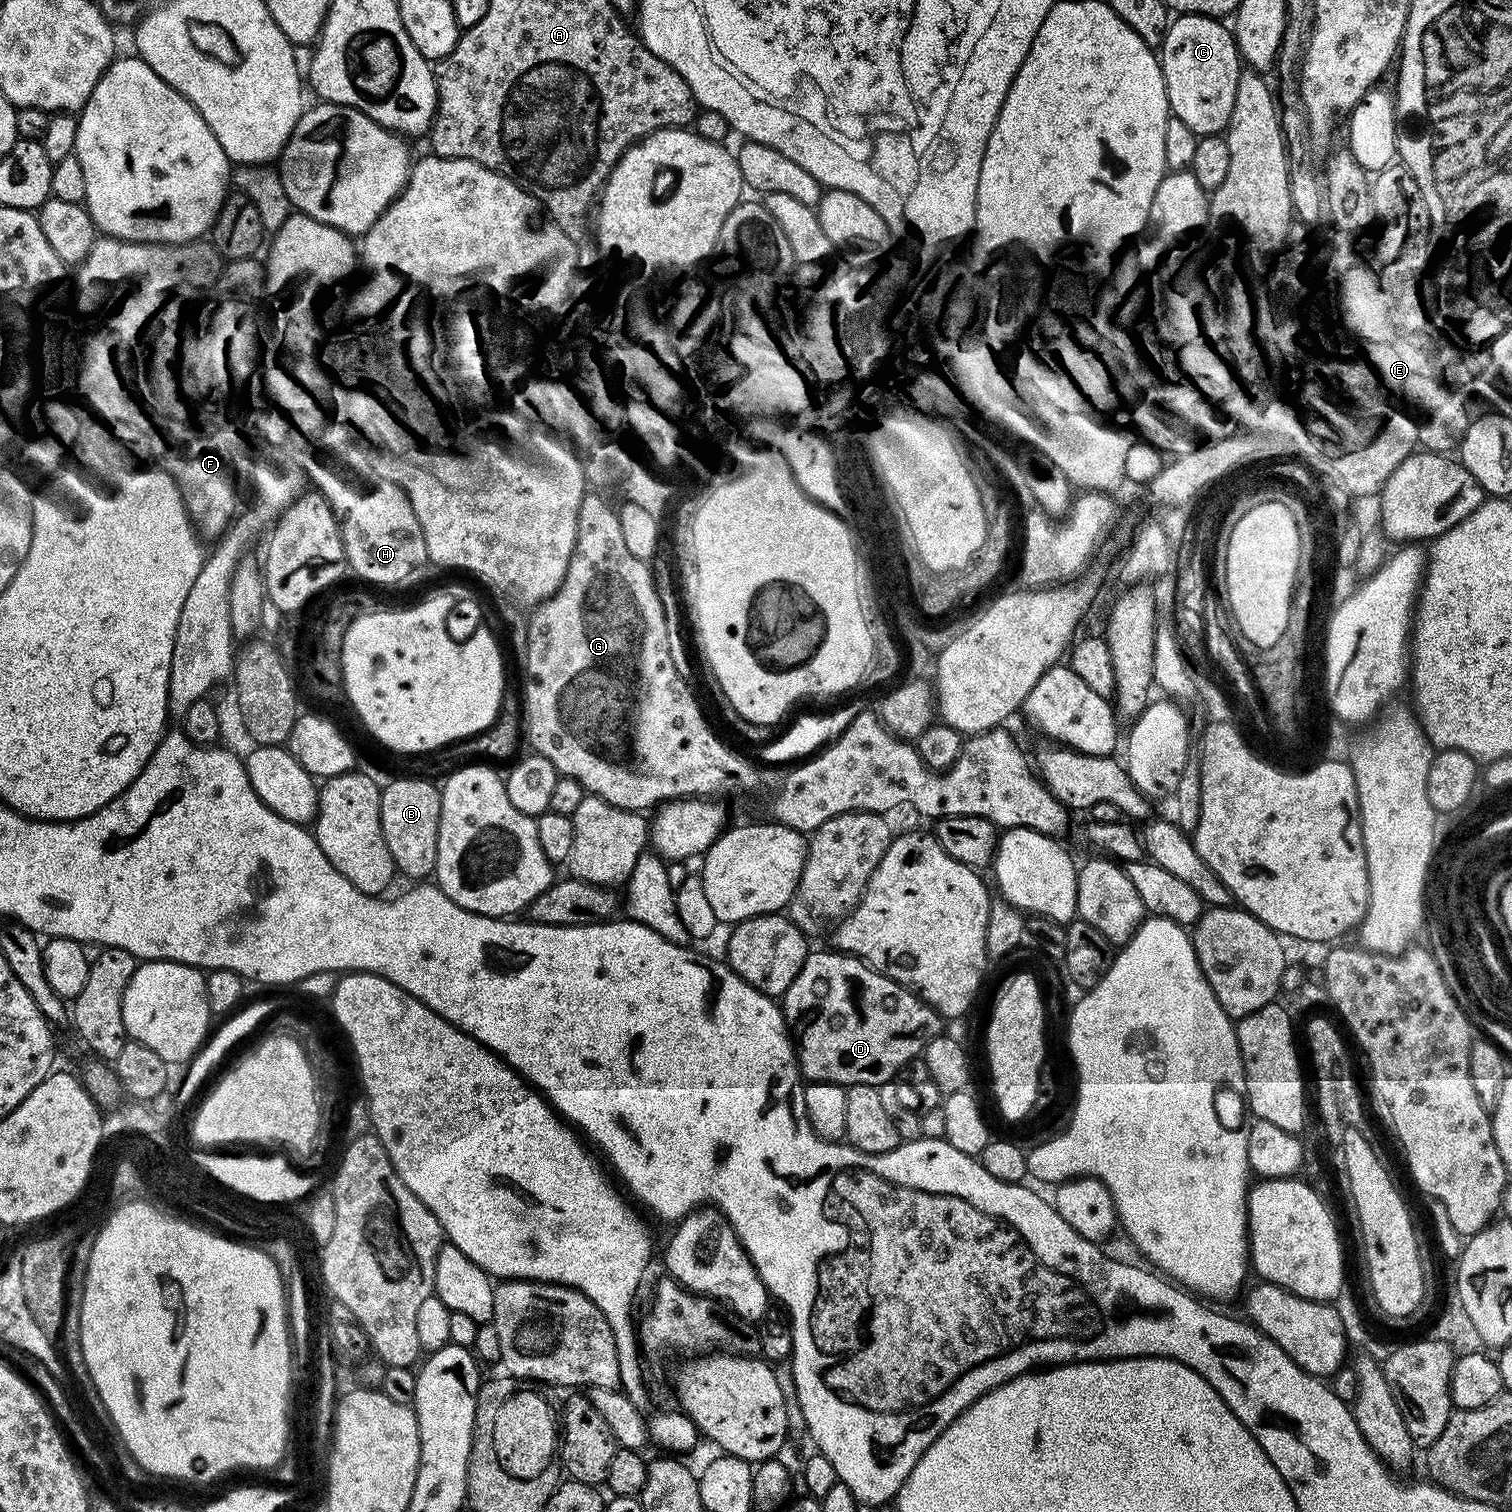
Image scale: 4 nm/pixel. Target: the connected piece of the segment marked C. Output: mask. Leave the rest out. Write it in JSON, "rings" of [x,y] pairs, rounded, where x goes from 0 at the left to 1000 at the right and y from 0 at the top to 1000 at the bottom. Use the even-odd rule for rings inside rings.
{"rings":[[[778,10],[773,15],[772,21],[767,28],[766,39],[767,46],[770,48],[774,76],[784,81],[784,83],[787,83],[787,86],[790,86],[792,91],[809,88],[815,81],[816,65],[819,62],[819,52],[821,47],[821,39],[815,19],[812,15],[800,11]]]}

